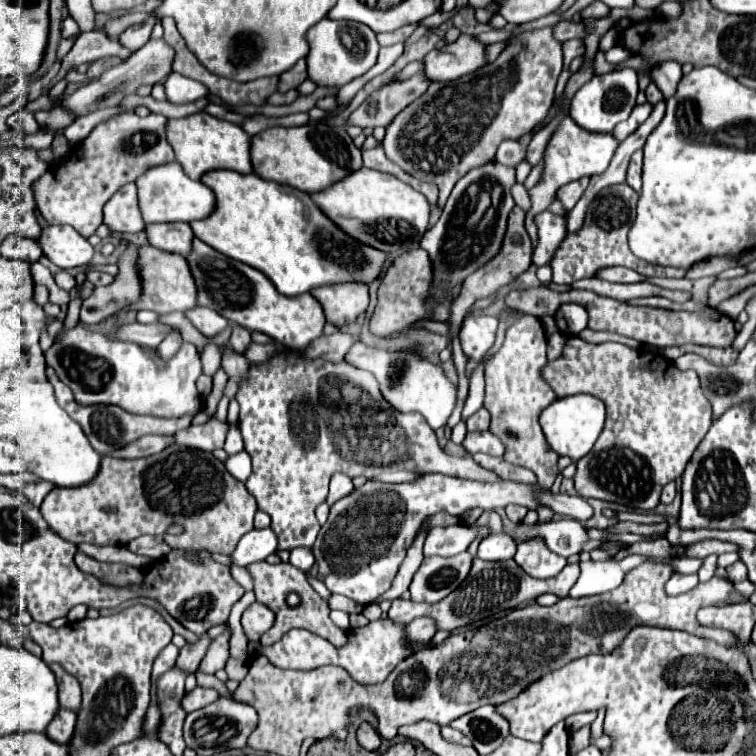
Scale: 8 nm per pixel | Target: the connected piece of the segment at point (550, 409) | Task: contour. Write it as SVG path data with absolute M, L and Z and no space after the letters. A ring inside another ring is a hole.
M575 394L567 398L557 398L551 406L547 406L541 416L541 428L543 434L549 442L549 446L559 454L559 456L569 456L573 462L583 458L587 452L591 452L595 440L603 432L605 426L605 404L589 394Z

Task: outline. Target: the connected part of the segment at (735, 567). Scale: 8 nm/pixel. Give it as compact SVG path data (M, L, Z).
M737 560L735 564L731 564L731 566L727 568L727 572L729 572L729 578L731 578L733 582L747 580L747 566L745 566L741 560Z

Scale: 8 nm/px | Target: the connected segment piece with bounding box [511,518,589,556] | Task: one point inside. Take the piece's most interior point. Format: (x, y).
(565, 536)

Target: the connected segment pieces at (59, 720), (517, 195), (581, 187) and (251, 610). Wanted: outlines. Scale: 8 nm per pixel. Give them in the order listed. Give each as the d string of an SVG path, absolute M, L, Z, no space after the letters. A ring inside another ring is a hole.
M61 708L55 716L55 720L47 726L47 736L53 740L53 742L59 742L59 744L69 744L71 742L71 734L75 734L75 724L77 724L77 714L71 712L71 710L65 710Z
M515 184L515 186L511 188L511 194L513 194L515 204L517 204L519 208L523 208L525 212L531 208L531 196L529 196L529 190L527 190L523 184Z
M581 178L581 180L575 180L575 182L571 182L571 184L565 184L563 188L557 190L557 198L563 202L563 206L565 206L567 212L569 212L569 210L577 204L577 200L583 196L587 184L589 184L589 178Z
M253 602L251 606L247 606L247 610L241 616L241 624L249 640L259 640L259 636L267 628L271 628L273 622L275 622L275 614L271 612L271 608L259 602Z

